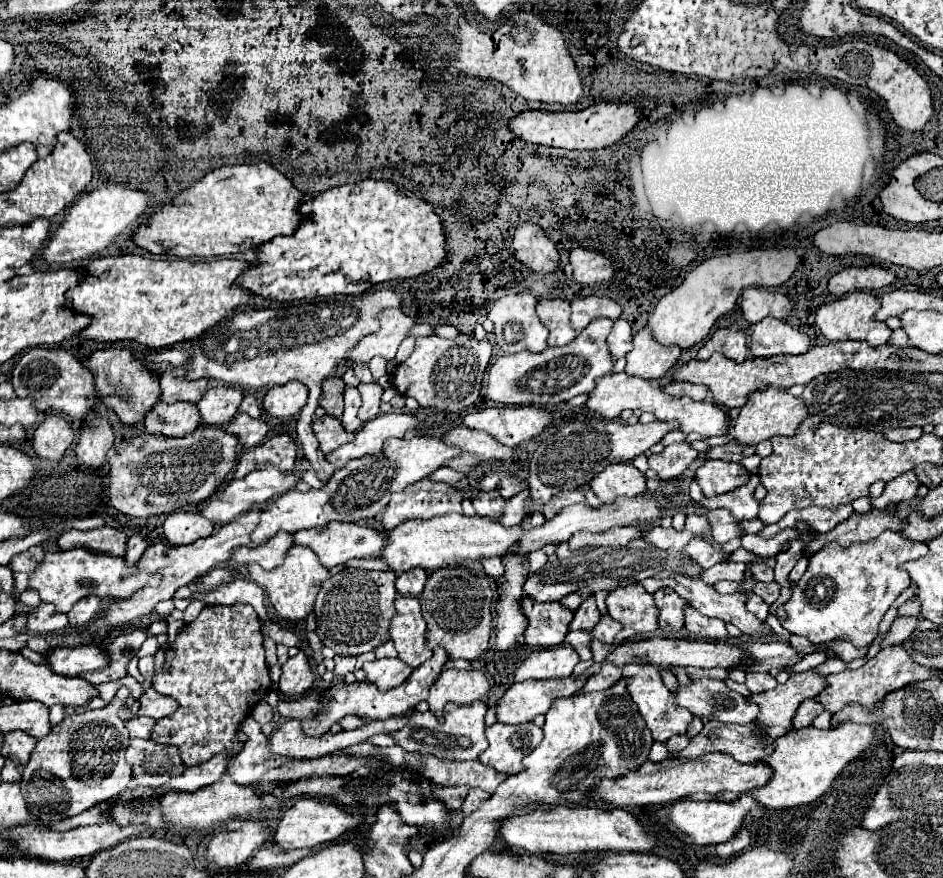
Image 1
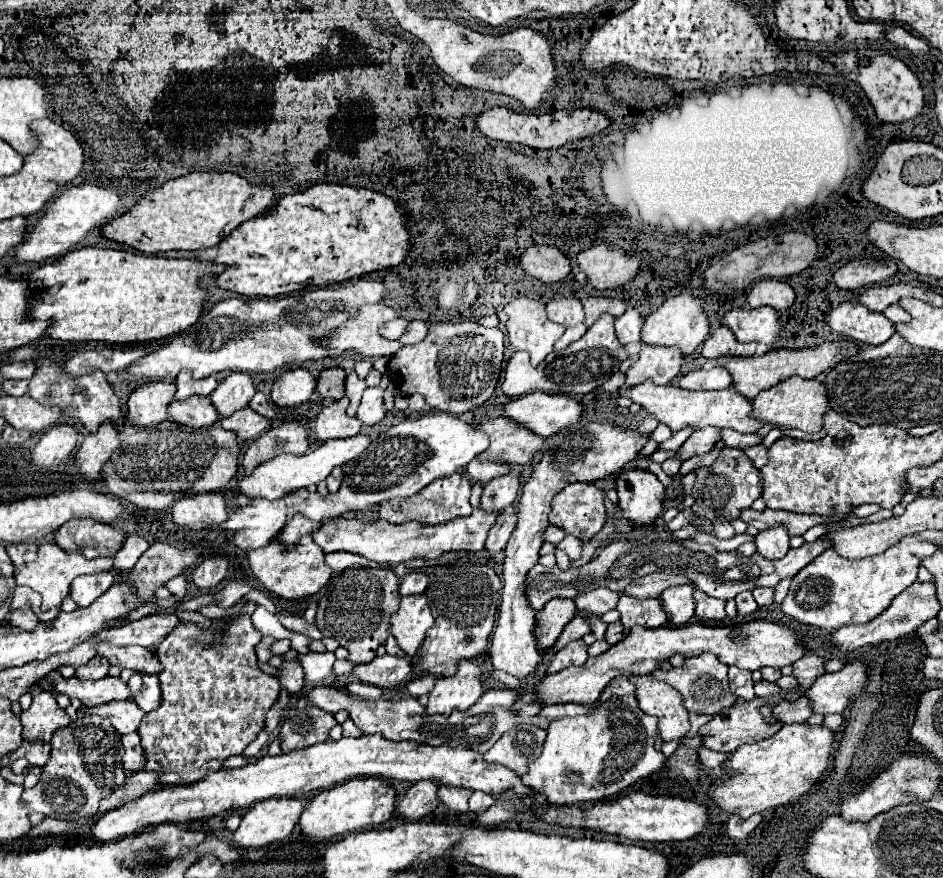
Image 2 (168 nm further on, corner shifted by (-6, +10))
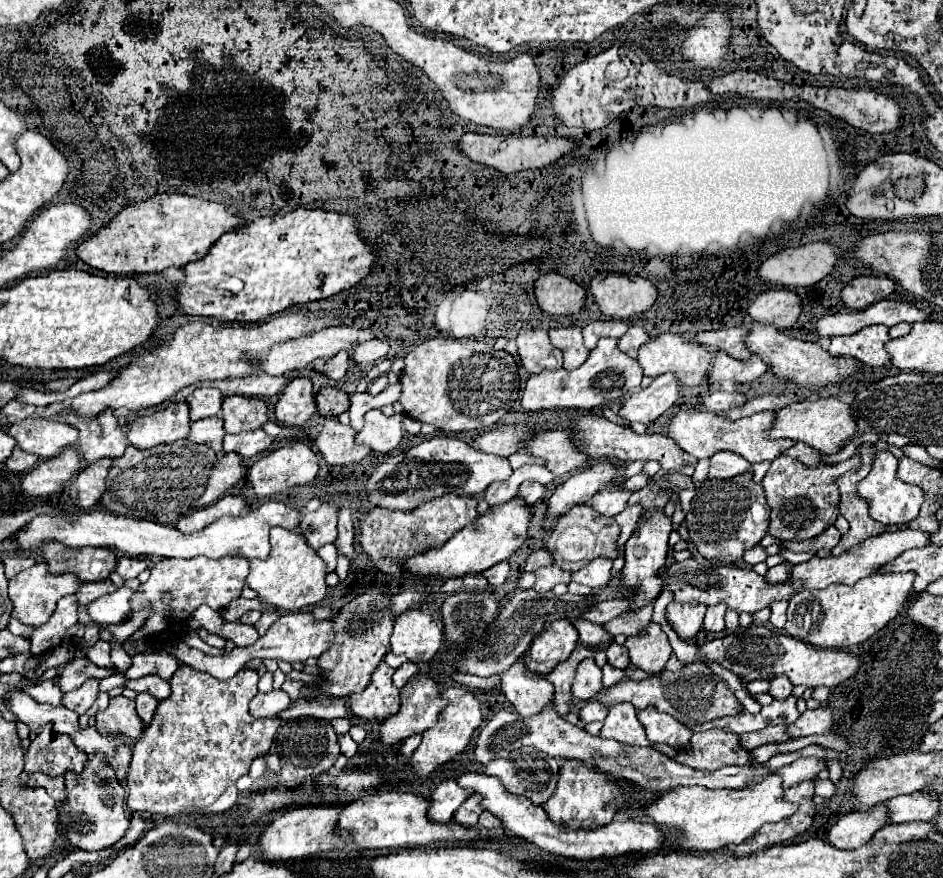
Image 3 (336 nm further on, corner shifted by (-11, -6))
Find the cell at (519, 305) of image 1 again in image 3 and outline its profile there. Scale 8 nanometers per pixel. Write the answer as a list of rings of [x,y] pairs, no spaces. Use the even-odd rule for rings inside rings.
[[[526,330],[516,338],[518,356],[530,374],[562,368],[562,352],[556,350],[546,330]]]

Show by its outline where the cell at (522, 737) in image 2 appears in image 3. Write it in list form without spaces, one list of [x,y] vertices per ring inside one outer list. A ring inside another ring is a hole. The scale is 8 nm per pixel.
[[[520,748],[520,750],[510,752],[506,758],[492,760],[484,768],[484,774],[496,776],[506,788],[506,792],[514,796],[526,796],[534,806],[544,806],[558,784],[558,770],[560,770],[560,762],[548,756],[546,752],[540,752],[536,748]]]

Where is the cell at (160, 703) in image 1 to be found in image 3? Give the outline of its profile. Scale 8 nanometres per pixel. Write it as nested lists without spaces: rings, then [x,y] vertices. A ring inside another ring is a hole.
[[[148,692],[138,694],[138,698],[136,698],[136,710],[138,710],[138,716],[142,718],[144,724],[150,724],[152,716],[156,712],[156,706],[158,706],[158,700],[152,694],[148,694]]]

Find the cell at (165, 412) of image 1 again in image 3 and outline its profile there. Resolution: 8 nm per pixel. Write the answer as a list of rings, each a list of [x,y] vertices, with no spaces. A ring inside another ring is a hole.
[[[218,416],[198,420],[190,426],[188,440],[196,442],[196,444],[210,446],[216,452],[216,456],[224,456],[222,438],[224,438],[224,428],[222,428],[222,418],[218,418]]]

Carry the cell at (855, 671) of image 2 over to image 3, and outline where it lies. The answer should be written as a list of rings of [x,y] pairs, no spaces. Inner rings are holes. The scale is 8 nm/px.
[[[816,708],[800,714],[800,718],[788,726],[788,734],[792,738],[800,738],[800,736],[812,736],[812,734],[824,734],[830,728],[832,728],[832,710]]]

